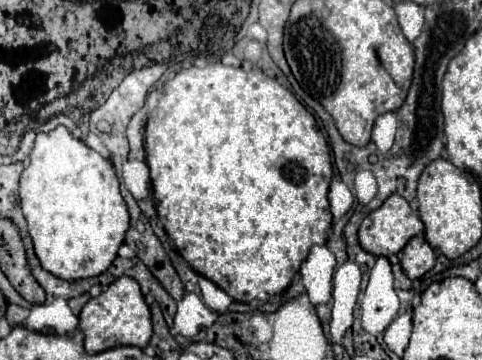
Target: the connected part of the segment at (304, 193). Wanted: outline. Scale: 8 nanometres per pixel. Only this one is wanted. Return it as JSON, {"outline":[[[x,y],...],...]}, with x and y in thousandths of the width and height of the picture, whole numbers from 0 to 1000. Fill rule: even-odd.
{"outline":[[[456,172],[432,178],[423,189],[390,189],[373,194],[353,228],[340,233],[340,261],[328,294],[311,311],[303,372],[299,372],[299,417],[303,417],[303,456],[311,467],[311,506],[315,550],[324,567],[324,600],[340,628],[353,667],[369,683],[369,700],[394,739],[469,806],[494,839],[523,839],[544,833],[552,839],[560,822],[581,817],[598,800],[606,772],[618,761],[622,733],[635,722],[643,689],[651,678],[676,678],[680,633],[689,622],[685,567],[680,567],[680,517],[691,492],[689,450],[685,450],[685,411],[670,367],[660,356],[658,333],[639,311],[614,267],[577,233],[568,217],[552,211],[539,189],[506,194],[490,183],[465,183]]]}

